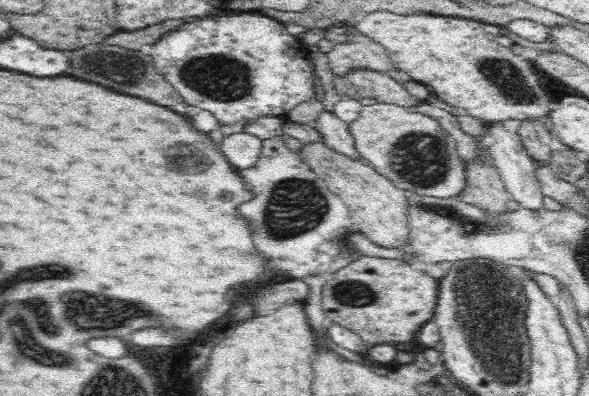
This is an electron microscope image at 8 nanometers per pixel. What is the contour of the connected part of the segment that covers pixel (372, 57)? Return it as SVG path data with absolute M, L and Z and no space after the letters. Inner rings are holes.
M345 22L339 24L341 32L347 36L345 43L336 43L334 50L329 51L329 66L334 74L352 69L371 69L386 72L393 68L386 49L373 39L366 37L356 29L356 25Z

